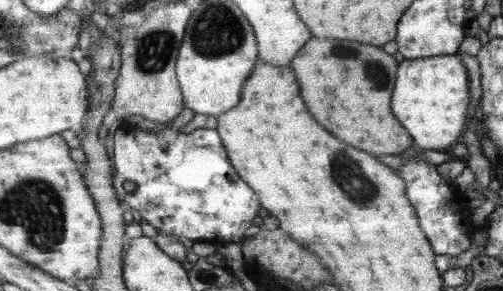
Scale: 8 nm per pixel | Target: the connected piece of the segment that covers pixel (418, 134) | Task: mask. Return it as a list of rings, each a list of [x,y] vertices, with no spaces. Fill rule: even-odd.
[[[459,56],[404,59],[401,62],[401,70],[397,70],[397,90],[393,90],[392,112],[400,120],[401,126],[415,139],[418,148],[444,151],[455,144],[467,120],[469,101],[469,74]]]

